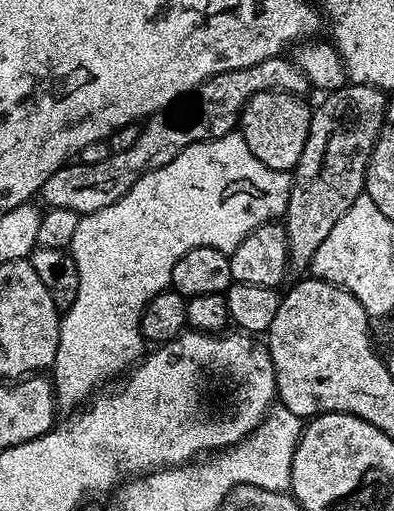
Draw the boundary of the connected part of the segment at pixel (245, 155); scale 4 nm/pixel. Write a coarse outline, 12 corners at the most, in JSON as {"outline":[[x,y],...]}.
{"outline":[[241,133],[151,171],[59,324],[58,406],[140,362],[141,313],[198,247],[286,216],[290,171]]}

